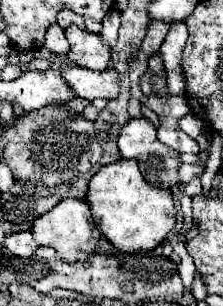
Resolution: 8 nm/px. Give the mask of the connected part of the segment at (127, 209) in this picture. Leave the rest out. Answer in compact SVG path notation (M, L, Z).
M119 159L111 165L101 167L89 181L85 201L91 207L91 215L99 231L115 249L127 253L153 251L175 227L175 205L171 193L147 183L135 159Z

